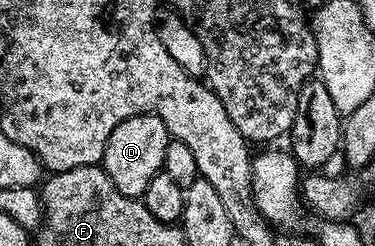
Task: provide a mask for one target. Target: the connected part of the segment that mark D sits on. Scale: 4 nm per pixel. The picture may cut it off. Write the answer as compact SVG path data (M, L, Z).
M132 116L116 124L112 136L108 136L108 144L104 148L100 165L112 180L112 184L116 184L120 192L124 192L124 196L141 199L148 184L152 184L152 176L161 171L164 164L164 148L168 148L171 140L168 128L164 128L164 120L160 120L160 116Z

